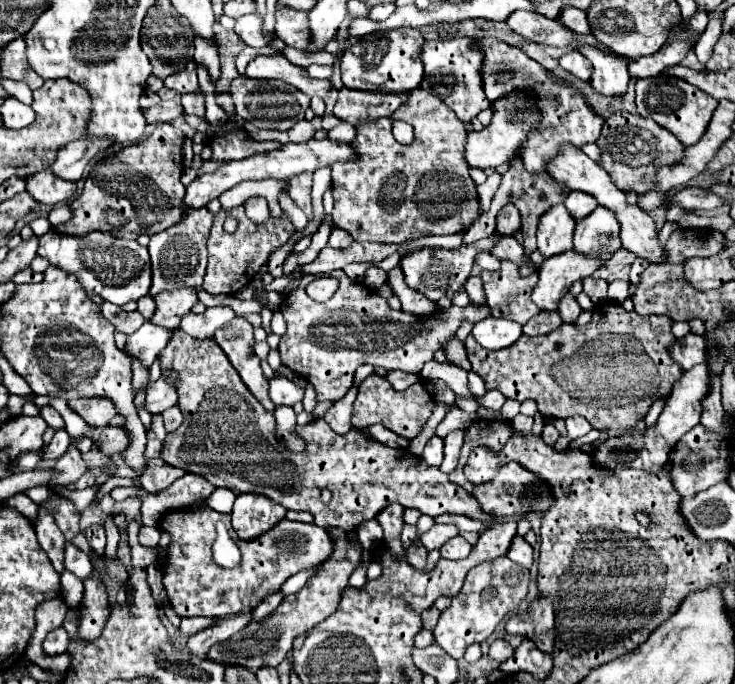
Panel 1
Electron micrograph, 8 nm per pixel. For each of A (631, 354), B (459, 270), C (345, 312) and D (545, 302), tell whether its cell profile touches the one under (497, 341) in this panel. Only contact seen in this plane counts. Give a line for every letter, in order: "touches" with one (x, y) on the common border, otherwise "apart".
A: touches (490, 348)
B: apart
C: touches (482, 320)
D: apart

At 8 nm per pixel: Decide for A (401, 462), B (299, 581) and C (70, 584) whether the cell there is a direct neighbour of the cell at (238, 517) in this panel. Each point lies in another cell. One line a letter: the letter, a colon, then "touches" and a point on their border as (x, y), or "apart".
A: touches (265, 496)
B: apart
C: apart

